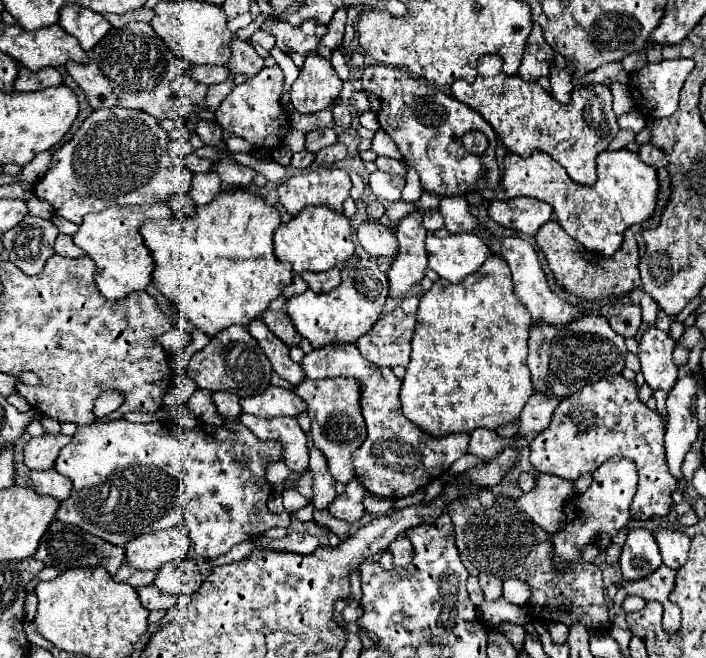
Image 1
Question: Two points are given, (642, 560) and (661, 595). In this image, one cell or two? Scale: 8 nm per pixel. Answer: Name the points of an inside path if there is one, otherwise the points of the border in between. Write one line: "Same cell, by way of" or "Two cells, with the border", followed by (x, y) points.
Two cells, with the border (624, 579), (633, 581), (645, 579), (646, 576), (649, 576), (652, 572), (654, 572), (654, 570), (657, 570), (663, 563)

